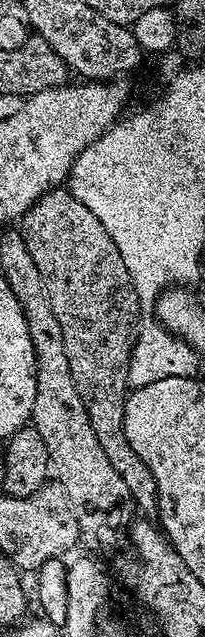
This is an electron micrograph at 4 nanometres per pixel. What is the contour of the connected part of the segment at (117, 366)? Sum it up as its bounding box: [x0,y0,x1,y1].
[21,189,159,517]

